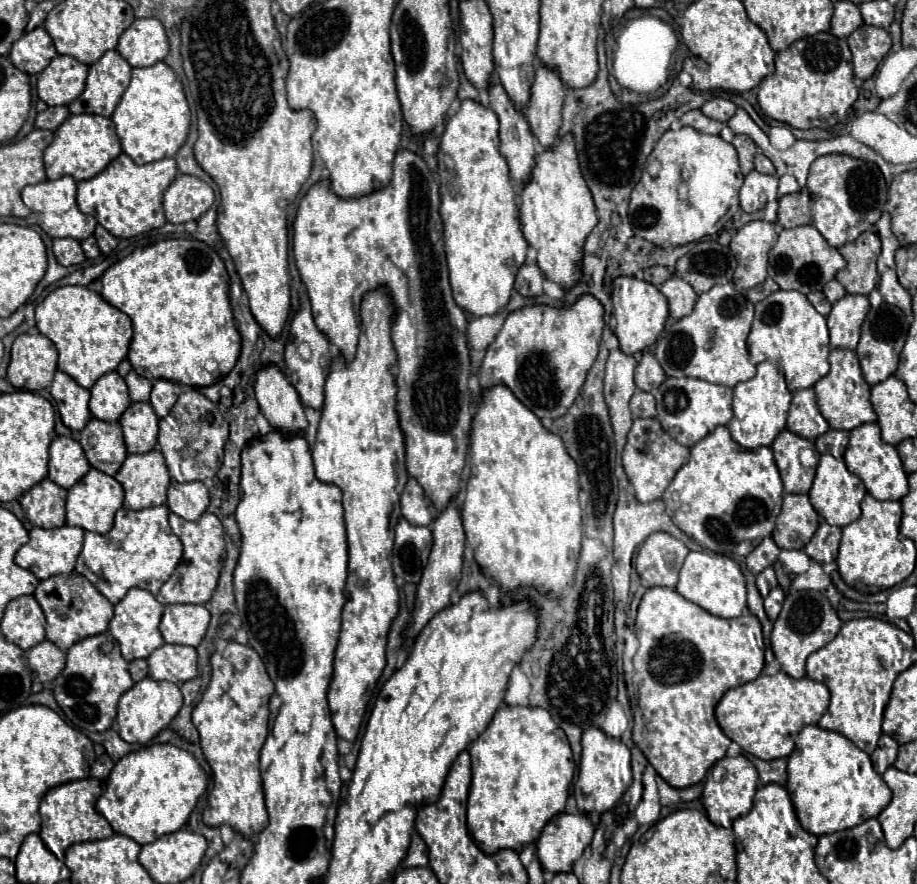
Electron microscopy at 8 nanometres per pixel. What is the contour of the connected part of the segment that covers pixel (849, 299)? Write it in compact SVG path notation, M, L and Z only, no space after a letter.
M845 295L837 303L827 317L831 349L845 347L855 349L859 341L859 331L869 313L869 299L865 295Z

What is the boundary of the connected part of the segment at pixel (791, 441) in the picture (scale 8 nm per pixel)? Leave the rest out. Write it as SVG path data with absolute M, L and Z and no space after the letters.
M783 429L775 437L771 449L785 485L785 493L807 493L818 463L815 445L809 439Z

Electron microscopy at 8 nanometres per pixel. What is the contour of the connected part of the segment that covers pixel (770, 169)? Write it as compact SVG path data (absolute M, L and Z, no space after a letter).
M757 153L757 155L755 155L755 169L757 169L759 173L775 175L775 167L773 167L773 163L771 163L763 153Z

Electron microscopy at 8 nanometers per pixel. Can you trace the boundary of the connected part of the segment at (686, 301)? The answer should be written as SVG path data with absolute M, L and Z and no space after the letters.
M671 277L661 285L661 293L669 299L669 315L673 319L681 319L689 315L695 307L697 293L691 289L691 285L679 277Z

